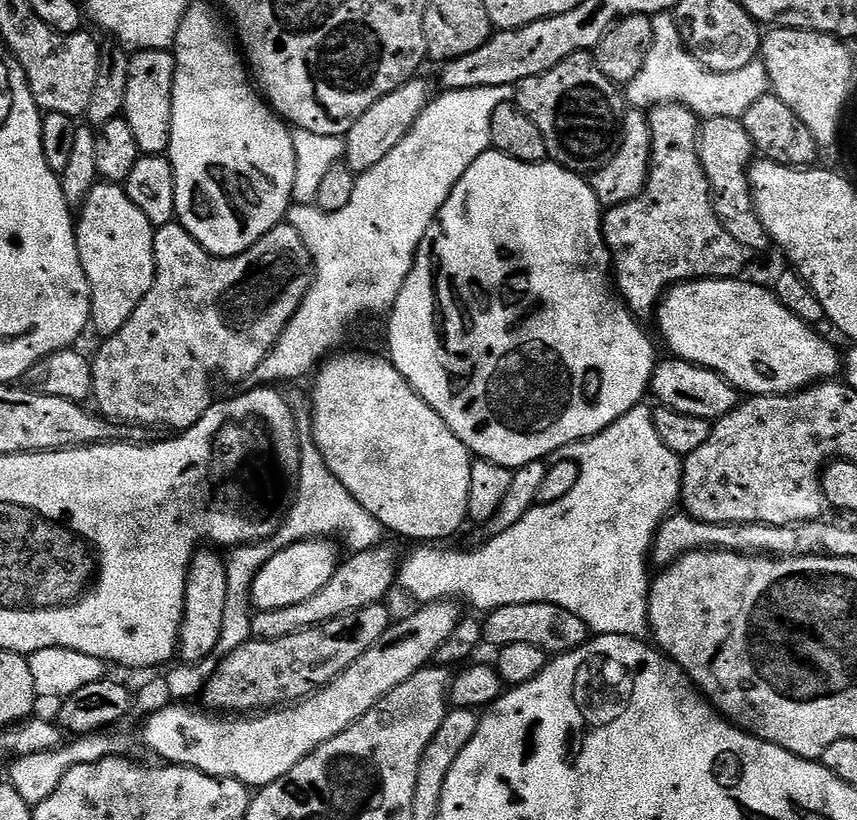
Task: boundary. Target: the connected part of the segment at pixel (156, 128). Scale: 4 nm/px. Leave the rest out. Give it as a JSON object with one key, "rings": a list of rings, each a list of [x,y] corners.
{"rings":[[[142,48],[131,53],[130,78],[126,81],[126,102],[123,120],[138,141],[138,150],[145,156],[163,156],[172,141],[172,99],[176,57],[171,51]]]}

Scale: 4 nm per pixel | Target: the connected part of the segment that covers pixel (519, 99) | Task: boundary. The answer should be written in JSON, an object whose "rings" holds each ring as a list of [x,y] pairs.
{"rings":[[[587,52],[568,56],[562,62],[558,62],[558,66],[542,74],[534,74],[534,78],[526,78],[514,88],[514,103],[528,115],[530,122],[534,122],[534,126],[538,126],[548,151],[548,160],[553,164],[561,164],[566,170],[581,174],[595,172],[598,164],[592,159],[600,155],[603,157],[617,143],[622,119],[620,100],[622,104],[621,89],[613,84],[610,78],[606,78],[602,70],[598,70],[595,59]]]}

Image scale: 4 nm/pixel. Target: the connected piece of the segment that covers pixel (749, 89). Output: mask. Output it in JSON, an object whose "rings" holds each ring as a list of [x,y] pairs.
{"rings":[[[662,12],[652,17],[650,50],[638,74],[626,85],[626,100],[641,110],[657,102],[675,102],[685,104],[700,118],[742,118],[758,98],[769,92],[766,66],[760,58],[752,60],[750,66],[742,66],[742,70],[712,72],[684,49],[673,13]]]}

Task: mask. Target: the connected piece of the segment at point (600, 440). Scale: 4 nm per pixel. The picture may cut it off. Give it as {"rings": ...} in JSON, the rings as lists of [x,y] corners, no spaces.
{"rings":[[[641,406],[622,414],[606,430],[602,430],[597,436],[591,436],[588,440],[579,440],[577,444],[571,445],[571,455],[580,465],[580,477],[574,490],[566,494],[566,498],[558,498],[553,504],[537,504],[529,510],[522,522],[514,522],[510,530],[506,530],[497,536],[488,536],[485,544],[472,548],[469,552],[455,552],[454,549],[444,546],[420,546],[417,552],[409,554],[398,568],[398,584],[404,587],[414,599],[420,600],[421,605],[433,604],[435,600],[450,600],[463,602],[465,605],[473,604],[481,614],[487,614],[501,608],[502,606],[518,606],[519,604],[533,604],[534,602],[550,602],[554,606],[562,606],[562,610],[570,610],[570,614],[582,618],[586,622],[589,633],[597,636],[631,636],[633,638],[644,638],[649,635],[648,627],[648,590],[650,587],[649,553],[652,551],[652,541],[656,539],[656,529],[666,517],[677,507],[680,500],[680,479],[684,473],[681,457],[674,454],[674,450],[667,448],[658,438],[658,432],[654,430],[652,422],[652,408]]]}

